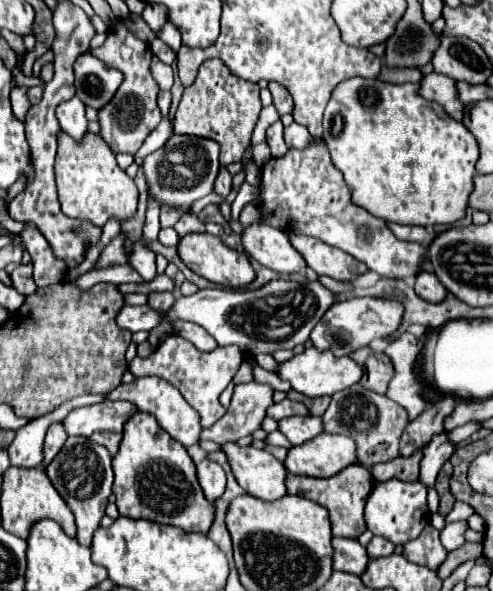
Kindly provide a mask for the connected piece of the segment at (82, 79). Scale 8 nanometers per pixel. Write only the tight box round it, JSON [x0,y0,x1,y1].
[74,54,122,110]

